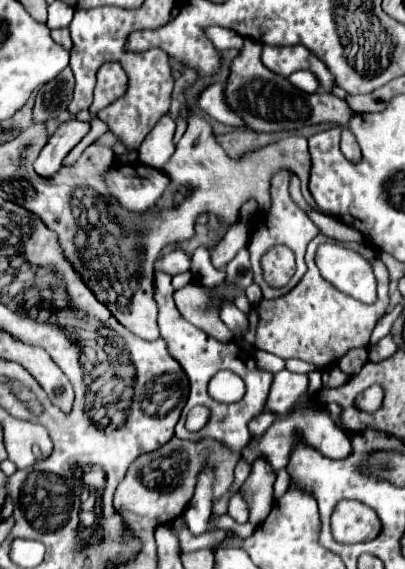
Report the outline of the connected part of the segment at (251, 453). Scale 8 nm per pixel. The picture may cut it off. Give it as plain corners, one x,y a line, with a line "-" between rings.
301,397
297,401
297,405
281,419
277,419
257,441
251,441
245,449
243,449
243,457
245,459
255,459
259,455
265,455
271,463
271,467
275,471
279,471
281,467
285,467
289,463
289,457
291,457
291,451
295,447
295,443
305,443
313,449
317,449
319,453
327,453
327,457
333,457
333,459
343,459
351,453
351,443
349,443
349,435
345,431
339,431
339,427
333,423
331,415
323,409
313,409
313,403
319,405
317,397

